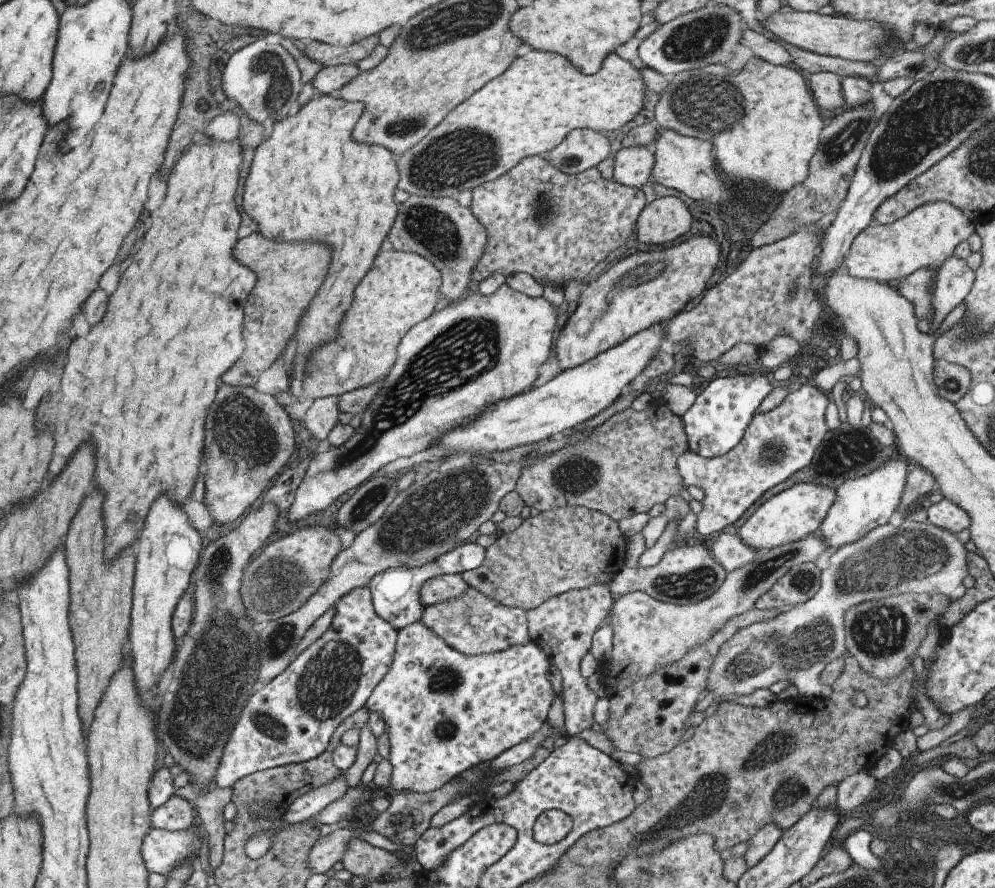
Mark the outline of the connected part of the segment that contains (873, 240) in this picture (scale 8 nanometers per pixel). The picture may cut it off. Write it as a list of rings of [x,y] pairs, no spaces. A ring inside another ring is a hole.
[[[926,202],[896,222],[885,225],[872,223],[861,230],[854,238],[844,263],[848,274],[854,278],[895,283],[924,266],[941,267],[954,256],[956,246],[966,242],[975,231],[976,223],[968,220],[952,204]]]

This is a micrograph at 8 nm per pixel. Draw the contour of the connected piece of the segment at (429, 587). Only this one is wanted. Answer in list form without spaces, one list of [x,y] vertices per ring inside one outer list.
[[[461,575],[436,576],[424,582],[420,592],[420,602],[425,606],[448,602],[460,598],[470,586]]]

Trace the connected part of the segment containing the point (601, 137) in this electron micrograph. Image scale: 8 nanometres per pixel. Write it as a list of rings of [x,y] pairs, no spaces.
[[[575,129],[544,156],[564,174],[580,174],[596,168],[610,154],[610,141],[605,133]]]

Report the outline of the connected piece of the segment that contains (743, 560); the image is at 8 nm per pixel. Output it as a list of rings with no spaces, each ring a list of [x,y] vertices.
[[[722,533],[714,547],[714,557],[728,570],[736,570],[754,562],[760,552],[746,546],[736,534]]]

